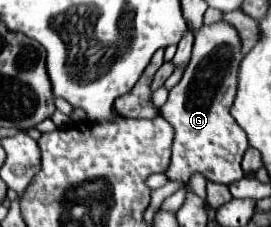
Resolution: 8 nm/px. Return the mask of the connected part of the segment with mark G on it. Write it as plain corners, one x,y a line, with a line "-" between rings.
227,22
191,30
195,36
191,62
177,86
169,90
169,100
161,106
161,116
173,124
173,156
167,168
169,182
187,184
193,174
203,174
211,182
231,184
245,176
241,160
249,148
245,132
231,116
231,106
237,92
237,68
243,58
237,30

